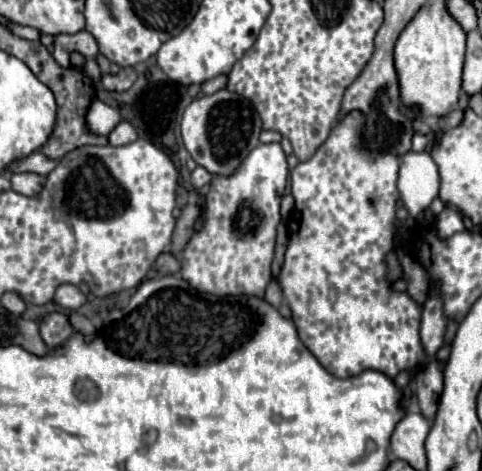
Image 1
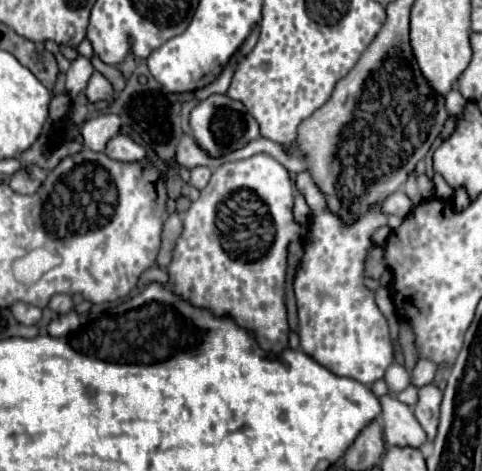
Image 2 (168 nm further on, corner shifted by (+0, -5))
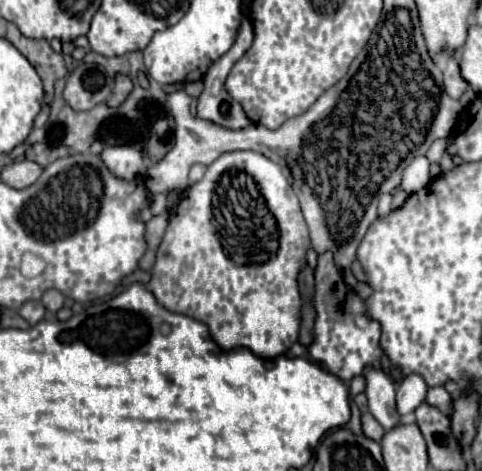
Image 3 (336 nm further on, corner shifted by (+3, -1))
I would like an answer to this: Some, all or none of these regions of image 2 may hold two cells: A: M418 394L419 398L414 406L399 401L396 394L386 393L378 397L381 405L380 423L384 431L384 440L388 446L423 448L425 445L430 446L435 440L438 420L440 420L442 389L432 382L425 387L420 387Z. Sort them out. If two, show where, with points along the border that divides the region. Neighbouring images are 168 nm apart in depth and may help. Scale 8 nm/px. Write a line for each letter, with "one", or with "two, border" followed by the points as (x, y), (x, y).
A: two, border (412, 406), (411, 409), (414, 417), (424, 430), (426, 444)

